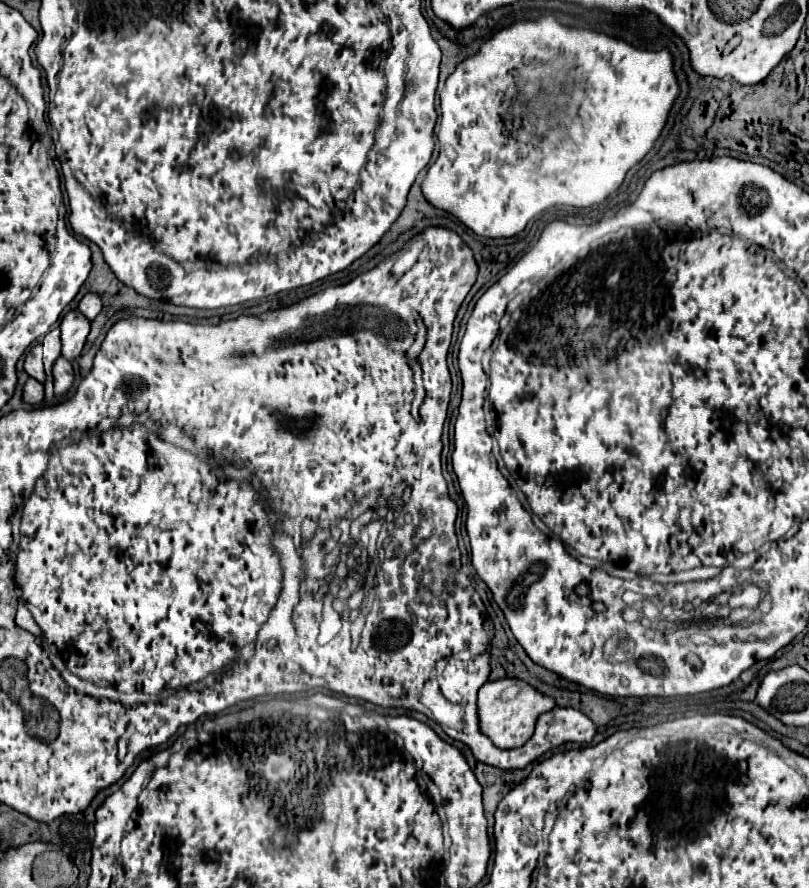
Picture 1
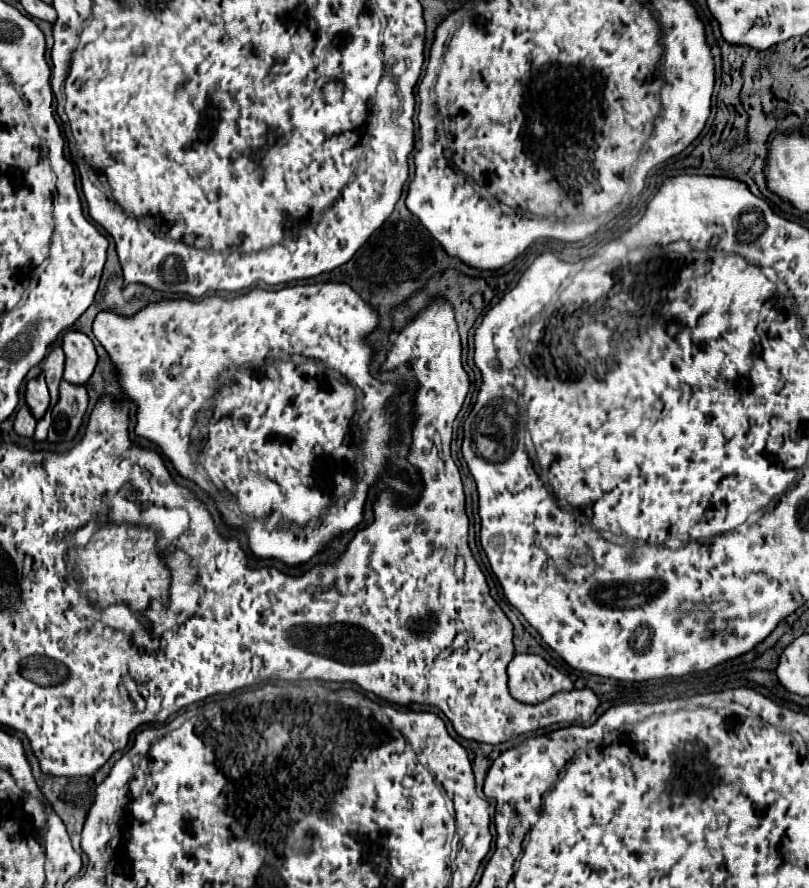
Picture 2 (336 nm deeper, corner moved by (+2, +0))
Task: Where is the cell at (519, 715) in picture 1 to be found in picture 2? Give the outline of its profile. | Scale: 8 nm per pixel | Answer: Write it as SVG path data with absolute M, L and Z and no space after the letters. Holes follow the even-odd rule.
M536 654L514 656L514 660L508 664L508 686L510 694L524 704L538 704L556 692L574 688L568 676L560 674Z

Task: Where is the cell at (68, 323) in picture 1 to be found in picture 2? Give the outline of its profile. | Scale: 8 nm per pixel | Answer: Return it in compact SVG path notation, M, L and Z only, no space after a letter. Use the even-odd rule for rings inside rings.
M70 330L64 334L62 350L66 354L66 368L64 368L64 380L70 384L84 386L88 378L94 372L96 366L96 350L92 340L76 330Z

